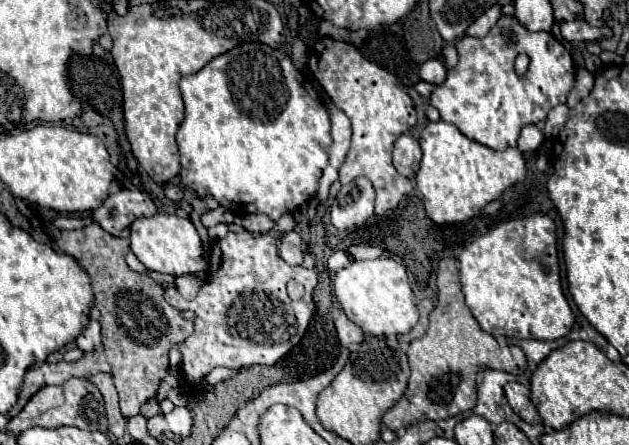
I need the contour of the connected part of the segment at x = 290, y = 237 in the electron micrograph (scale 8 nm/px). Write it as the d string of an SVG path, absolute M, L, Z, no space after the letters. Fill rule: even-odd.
M297 230L281 234L279 256L291 266L297 266L297 264L303 262L303 238Z

